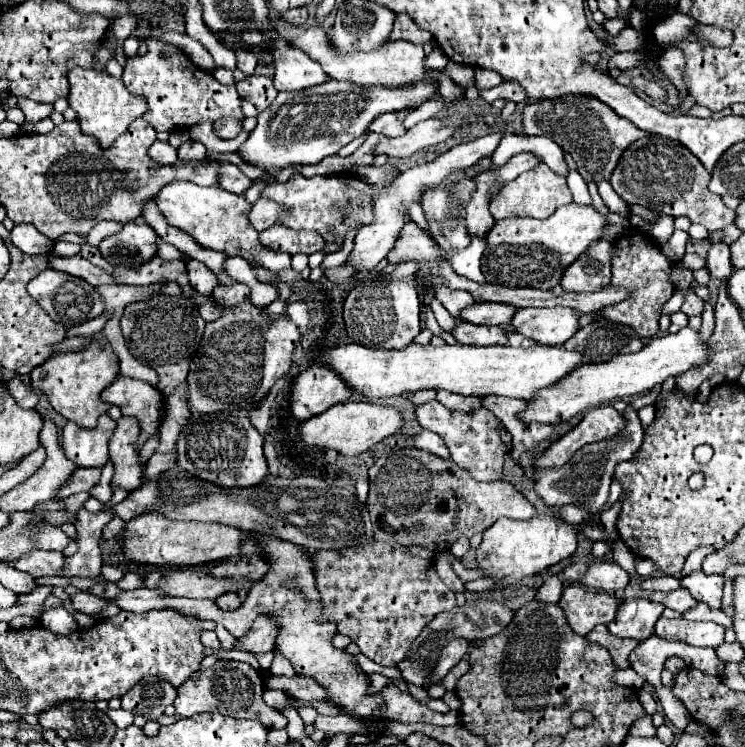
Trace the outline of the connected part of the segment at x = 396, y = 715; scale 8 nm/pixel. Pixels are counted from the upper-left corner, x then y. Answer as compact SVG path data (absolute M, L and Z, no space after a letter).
M387 684L381 690L381 694L385 698L385 706L381 708L381 712L389 720L397 720L403 724L425 722L425 724L435 724L435 726L451 726L451 724L461 722L461 718L455 710L451 710L449 714L433 712L425 704L415 700L411 694L401 692L395 684Z

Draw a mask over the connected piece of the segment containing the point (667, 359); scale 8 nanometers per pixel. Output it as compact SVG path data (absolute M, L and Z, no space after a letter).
M687 326L677 334L653 338L647 346L643 346L635 354L615 356L613 360L603 364L583 364L575 368L557 384L551 384L549 388L541 388L541 392L535 392L535 396L527 402L527 410L521 412L521 422L559 424L571 420L579 412L595 408L599 404L645 394L655 384L663 384L669 376L679 376L697 364L705 364L705 360L707 360L707 346L701 344L699 334Z

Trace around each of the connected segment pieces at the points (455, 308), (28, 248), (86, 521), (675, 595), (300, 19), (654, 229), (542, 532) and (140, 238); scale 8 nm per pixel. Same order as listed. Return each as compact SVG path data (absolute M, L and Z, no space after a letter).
M437 284L433 288L436 298L454 318L459 317L462 308L475 303L471 294L465 292L465 290L449 290L443 284Z
M19 224L11 230L11 242L25 254L49 254L53 250L53 240L43 236L35 226L31 224Z
M85 508L77 512L77 534L79 534L79 552L67 558L65 576L79 576L79 578L95 578L101 570L101 530L111 520L107 512L87 512Z
M675 590L675 592L653 592L649 596L651 602L657 602L657 604L663 604L679 614L683 614L685 610L697 606L697 600L693 600L693 596L689 596L687 590Z
M293 8L289 12L283 12L279 18L295 24L295 26L303 26L307 22L307 8Z
M661 214L659 220L651 226L649 234L651 234L651 238L653 238L659 246L663 246L663 244L671 238L671 234L673 234L673 216Z
M551 508L551 514L537 512L531 520L501 518L483 534L483 542L477 548L477 568L503 586L517 586L523 578L569 558L577 548L577 532L579 528L559 518L559 508Z
M127 222L115 236L105 238L99 244L101 254L115 266L135 268L157 254L157 234L147 224Z

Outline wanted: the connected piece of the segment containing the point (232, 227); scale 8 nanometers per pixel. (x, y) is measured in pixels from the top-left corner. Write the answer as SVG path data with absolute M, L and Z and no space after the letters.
M171 182L159 190L159 194L155 196L155 204L171 226L187 232L205 248L223 252L225 256L241 256L249 260L251 264L261 264L263 268L273 272L279 272L291 266L289 254L261 248L259 232L251 226L247 218L251 204L241 194L225 192L219 186L203 188L193 182Z

